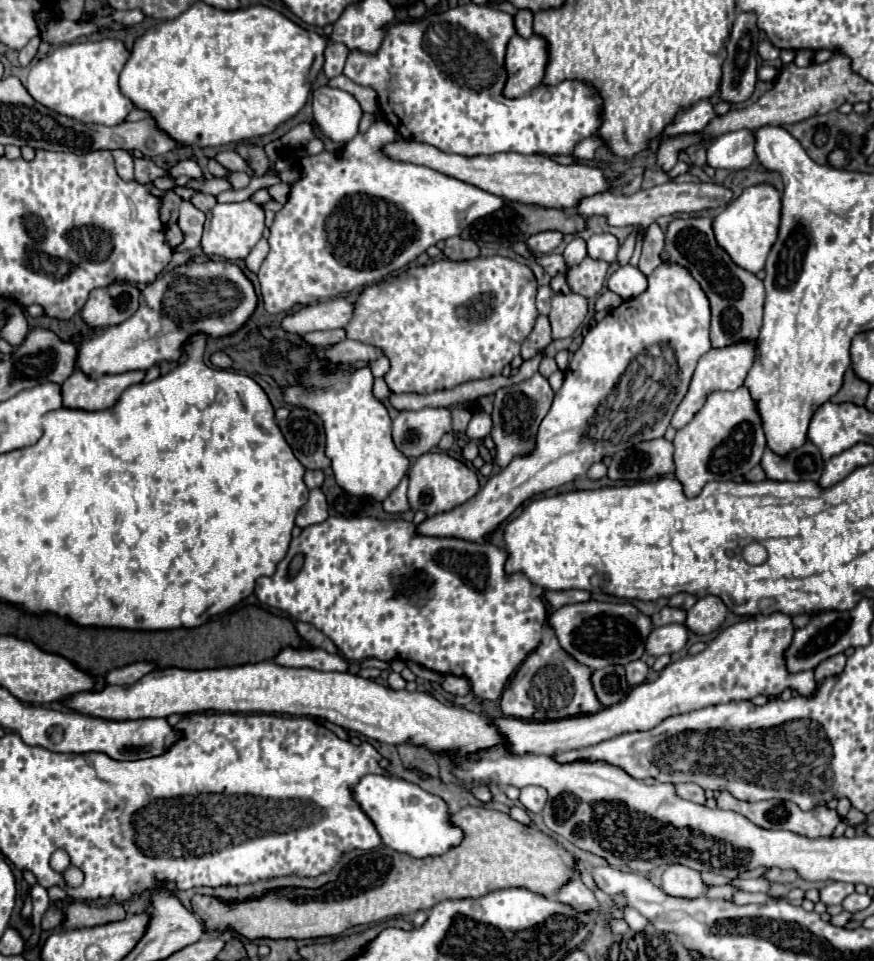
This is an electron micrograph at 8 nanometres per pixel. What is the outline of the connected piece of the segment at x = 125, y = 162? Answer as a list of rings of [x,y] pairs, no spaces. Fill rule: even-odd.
[[[114,150],[112,156],[116,160],[118,176],[122,180],[132,180],[134,178],[134,162],[132,162],[132,156],[128,152],[124,152],[124,150]]]

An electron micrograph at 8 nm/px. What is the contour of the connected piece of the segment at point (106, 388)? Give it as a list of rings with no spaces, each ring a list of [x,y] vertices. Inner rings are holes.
[[[76,370],[62,384],[62,398],[66,408],[80,410],[106,410],[112,408],[120,394],[132,386],[142,382],[146,372],[124,372],[116,376],[102,376],[98,380],[90,380],[82,370]]]

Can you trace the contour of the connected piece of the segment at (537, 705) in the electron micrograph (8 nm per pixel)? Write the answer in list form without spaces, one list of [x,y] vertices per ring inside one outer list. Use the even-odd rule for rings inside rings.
[[[552,636],[546,644],[542,642],[522,662],[520,670],[512,676],[502,694],[502,712],[522,720],[560,720],[578,714],[594,714],[600,710],[598,698],[590,684],[590,668],[578,664],[568,652],[562,652],[558,638]]]

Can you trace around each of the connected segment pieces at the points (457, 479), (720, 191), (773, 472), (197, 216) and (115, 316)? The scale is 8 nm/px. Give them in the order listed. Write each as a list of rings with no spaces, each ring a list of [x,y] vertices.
[[[426,452],[420,458],[416,458],[416,462],[408,470],[408,480],[410,480],[410,484],[408,484],[410,508],[414,512],[422,510],[428,516],[448,512],[448,510],[464,504],[480,488],[476,474],[466,464],[458,462],[456,458],[450,458],[444,452]]]
[[[666,182],[662,186],[654,186],[648,190],[640,190],[632,196],[622,196],[614,192],[602,192],[598,196],[584,196],[574,212],[580,216],[604,216],[610,226],[641,226],[643,239],[646,237],[647,228],[664,214],[676,214],[676,212],[698,212],[706,208],[724,206],[732,200],[732,192],[720,184],[680,184],[680,182]]]
[[[806,442],[802,448],[796,448],[794,452],[788,452],[786,456],[778,456],[770,448],[766,448],[766,452],[760,460],[760,466],[766,472],[768,480],[818,482],[818,478],[824,470],[824,460],[818,452],[818,448],[812,442]]]
[[[190,202],[180,204],[180,218],[178,226],[184,230],[184,242],[178,246],[178,252],[194,250],[200,246],[202,240],[202,228],[204,228],[204,212],[194,208]]]
[[[114,282],[106,288],[96,288],[82,308],[82,320],[94,330],[122,324],[138,310],[138,298],[140,290],[134,284]]]

